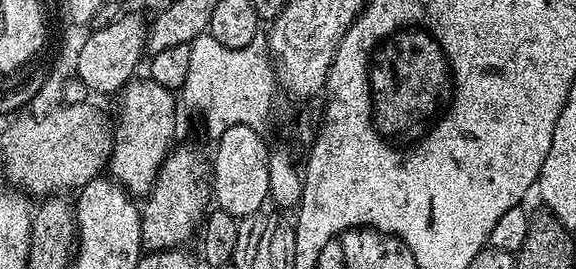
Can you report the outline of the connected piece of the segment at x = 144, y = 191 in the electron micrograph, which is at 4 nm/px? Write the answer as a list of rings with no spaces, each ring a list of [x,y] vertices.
[[[151,78],[138,79],[126,84],[121,92],[123,100],[119,103],[119,123],[117,119],[113,127],[109,175],[128,195],[146,197],[155,184],[161,165],[171,154],[176,142],[177,99],[173,92],[157,85]]]

